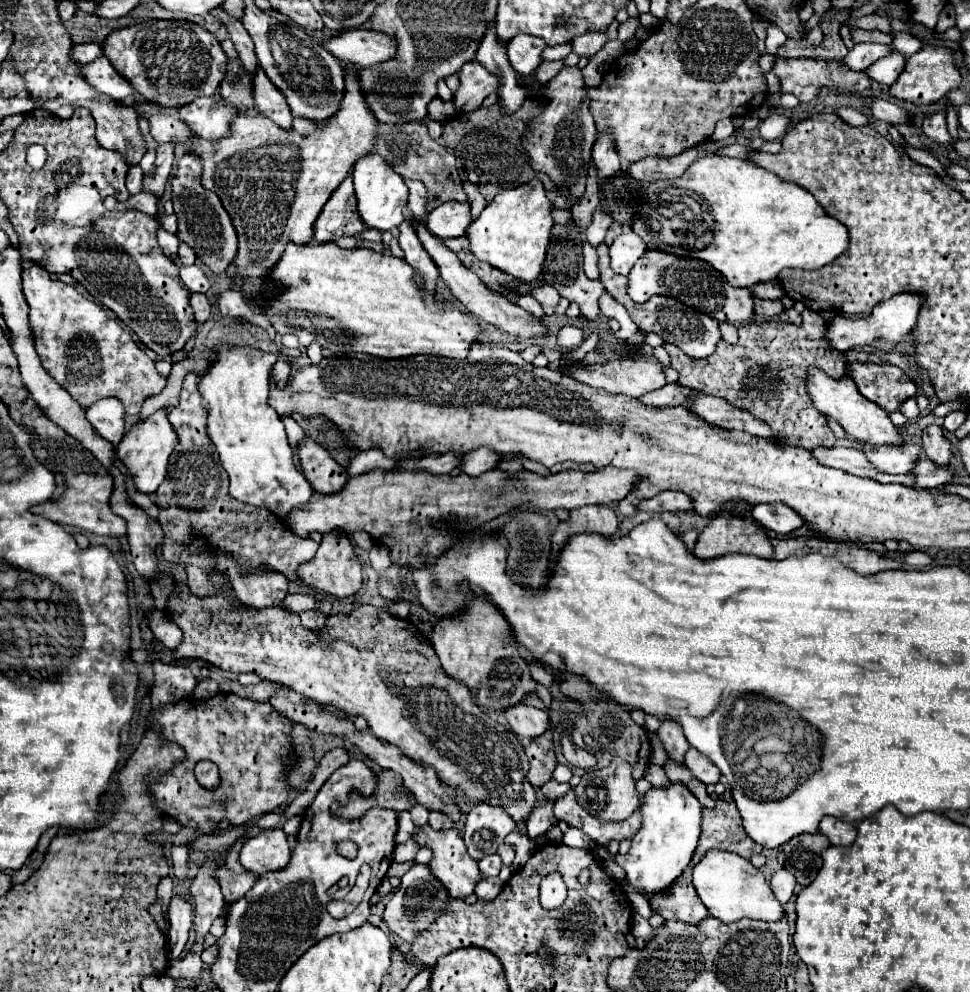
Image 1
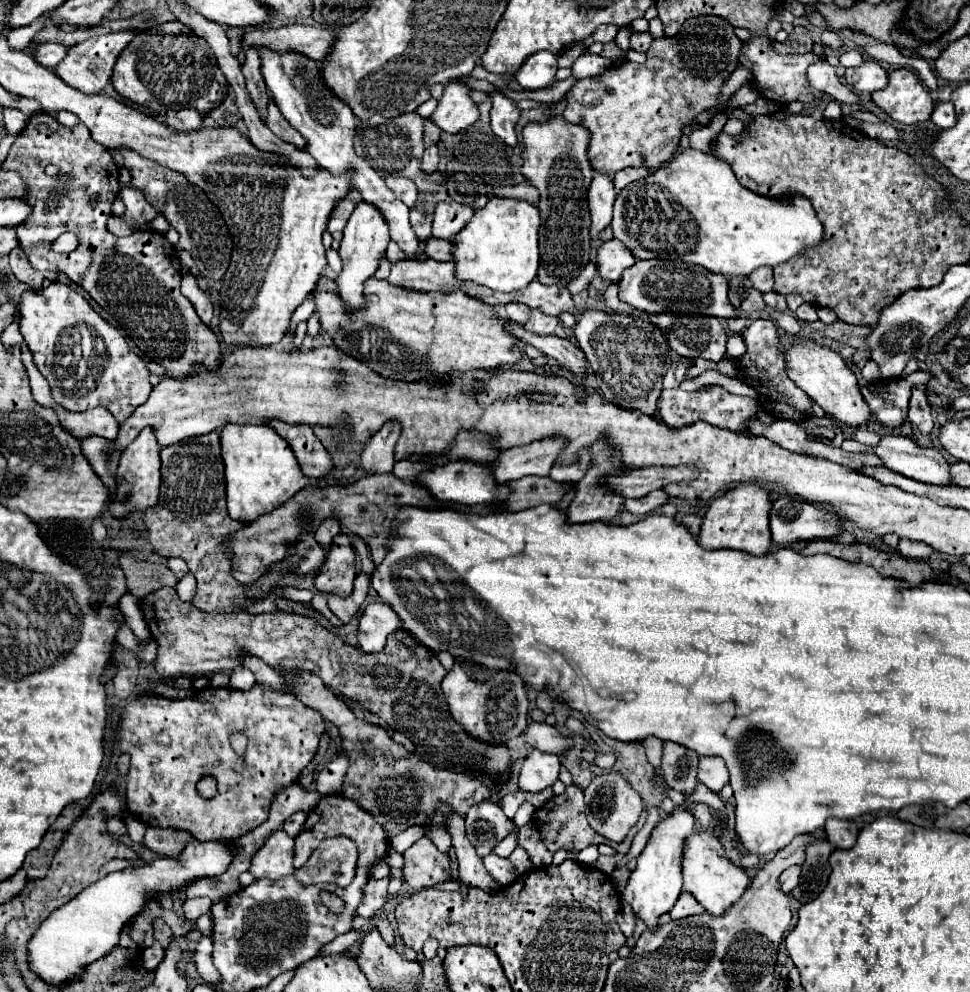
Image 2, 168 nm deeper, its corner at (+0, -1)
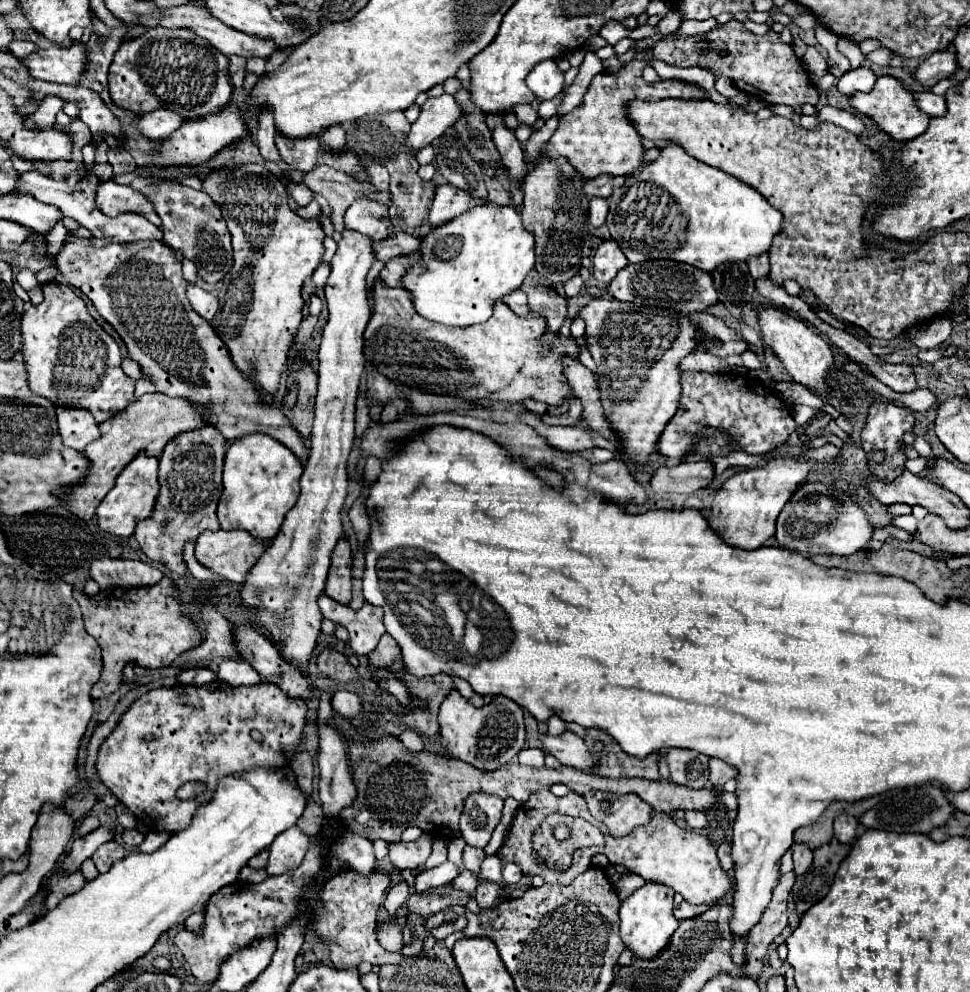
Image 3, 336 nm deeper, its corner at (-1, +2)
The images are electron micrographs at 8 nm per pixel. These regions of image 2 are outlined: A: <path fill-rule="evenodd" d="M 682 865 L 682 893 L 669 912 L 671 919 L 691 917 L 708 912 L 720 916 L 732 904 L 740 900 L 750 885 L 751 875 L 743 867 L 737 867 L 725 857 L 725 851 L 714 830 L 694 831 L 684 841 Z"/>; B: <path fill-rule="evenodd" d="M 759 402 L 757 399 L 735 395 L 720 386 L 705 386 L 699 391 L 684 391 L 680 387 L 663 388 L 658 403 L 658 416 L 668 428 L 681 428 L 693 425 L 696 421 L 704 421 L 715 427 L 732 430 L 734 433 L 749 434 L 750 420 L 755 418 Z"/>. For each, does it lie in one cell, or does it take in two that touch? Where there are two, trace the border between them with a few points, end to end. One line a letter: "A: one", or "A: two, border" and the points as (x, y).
A: two, border (682, 892), (688, 892), (705, 911)
B: one

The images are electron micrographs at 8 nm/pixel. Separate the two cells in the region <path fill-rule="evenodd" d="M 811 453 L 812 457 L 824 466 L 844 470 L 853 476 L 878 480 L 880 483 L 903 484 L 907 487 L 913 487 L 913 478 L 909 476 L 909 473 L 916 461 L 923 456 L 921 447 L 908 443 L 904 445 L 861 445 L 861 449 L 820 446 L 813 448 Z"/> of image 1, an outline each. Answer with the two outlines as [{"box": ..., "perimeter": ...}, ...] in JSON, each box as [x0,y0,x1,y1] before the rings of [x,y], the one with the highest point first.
[{"box":[861,445,922,475],"perimeter":[[[861,445],[868,462],[875,470],[889,475],[906,474],[922,458],[922,449],[917,445]]]},{"box":[811,446,913,487],"perimeter":[[[820,446],[813,448],[811,453],[812,457],[815,457],[815,460],[818,460],[820,464],[844,470],[853,476],[878,480],[880,483],[903,484],[907,487],[913,487],[913,478],[909,475],[889,475],[875,470],[872,464],[868,462],[862,449]]]}]

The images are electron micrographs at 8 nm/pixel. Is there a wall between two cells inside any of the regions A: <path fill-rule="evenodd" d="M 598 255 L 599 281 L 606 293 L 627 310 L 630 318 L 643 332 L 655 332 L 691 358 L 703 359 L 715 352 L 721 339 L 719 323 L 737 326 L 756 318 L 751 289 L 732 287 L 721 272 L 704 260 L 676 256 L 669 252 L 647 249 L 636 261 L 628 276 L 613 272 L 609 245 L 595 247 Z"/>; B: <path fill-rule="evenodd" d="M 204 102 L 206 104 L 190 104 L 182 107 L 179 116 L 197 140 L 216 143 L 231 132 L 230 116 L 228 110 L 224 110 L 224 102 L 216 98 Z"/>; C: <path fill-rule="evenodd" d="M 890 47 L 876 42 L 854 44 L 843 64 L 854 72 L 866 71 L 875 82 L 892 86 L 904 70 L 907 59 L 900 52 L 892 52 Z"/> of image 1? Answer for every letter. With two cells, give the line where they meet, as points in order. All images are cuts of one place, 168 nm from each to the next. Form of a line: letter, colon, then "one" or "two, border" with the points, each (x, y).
A: two, border (627, 276), (627, 293), (636, 302), (645, 301), (654, 294), (669, 295), (719, 322)
B: one
C: two, border (892, 53), (878, 58), (864, 70)

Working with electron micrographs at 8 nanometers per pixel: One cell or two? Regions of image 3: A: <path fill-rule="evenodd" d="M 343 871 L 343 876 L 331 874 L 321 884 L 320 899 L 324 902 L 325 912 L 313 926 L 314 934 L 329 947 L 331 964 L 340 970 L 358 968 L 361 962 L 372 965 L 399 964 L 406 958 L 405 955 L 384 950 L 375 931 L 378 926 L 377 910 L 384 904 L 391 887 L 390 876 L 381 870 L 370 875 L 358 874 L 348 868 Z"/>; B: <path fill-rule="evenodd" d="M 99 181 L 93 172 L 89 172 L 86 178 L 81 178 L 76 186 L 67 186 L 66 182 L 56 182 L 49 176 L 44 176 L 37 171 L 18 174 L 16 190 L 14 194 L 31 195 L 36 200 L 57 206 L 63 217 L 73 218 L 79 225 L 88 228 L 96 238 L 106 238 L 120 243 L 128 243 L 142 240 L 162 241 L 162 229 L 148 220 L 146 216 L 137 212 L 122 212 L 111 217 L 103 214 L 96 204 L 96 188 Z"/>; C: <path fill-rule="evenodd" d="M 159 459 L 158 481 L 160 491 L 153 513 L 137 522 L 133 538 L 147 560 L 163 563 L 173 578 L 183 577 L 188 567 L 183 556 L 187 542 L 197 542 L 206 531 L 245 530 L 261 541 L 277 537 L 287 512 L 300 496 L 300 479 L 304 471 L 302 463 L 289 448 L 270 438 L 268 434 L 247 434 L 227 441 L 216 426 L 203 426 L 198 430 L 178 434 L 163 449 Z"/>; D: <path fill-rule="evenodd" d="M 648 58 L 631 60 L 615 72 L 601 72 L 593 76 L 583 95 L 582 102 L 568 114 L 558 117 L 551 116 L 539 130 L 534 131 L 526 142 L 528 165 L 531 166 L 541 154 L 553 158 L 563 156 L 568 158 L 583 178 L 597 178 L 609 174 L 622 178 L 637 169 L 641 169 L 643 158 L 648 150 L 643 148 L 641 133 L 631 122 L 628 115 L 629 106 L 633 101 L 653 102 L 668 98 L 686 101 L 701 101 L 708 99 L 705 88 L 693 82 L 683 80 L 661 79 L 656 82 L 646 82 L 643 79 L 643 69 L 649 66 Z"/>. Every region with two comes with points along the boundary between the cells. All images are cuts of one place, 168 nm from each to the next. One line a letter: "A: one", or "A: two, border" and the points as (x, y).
A: one
B: one
C: two, border (229, 441), (223, 458), (221, 474), (222, 491), (216, 505), (216, 515), (221, 528)
D: two, border (559, 117), (554, 132), (543, 147), (544, 152)

